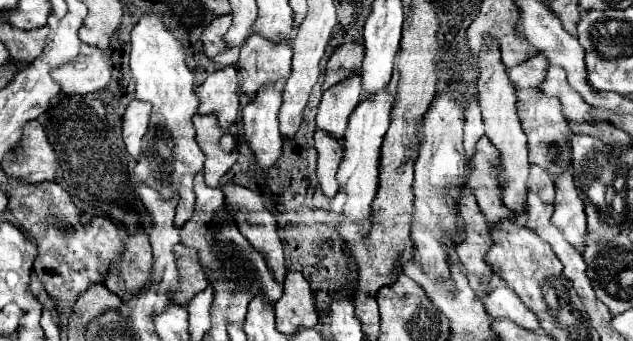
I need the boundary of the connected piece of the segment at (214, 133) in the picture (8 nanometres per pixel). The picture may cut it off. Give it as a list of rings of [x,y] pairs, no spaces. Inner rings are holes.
[[[215,114],[193,116],[193,124],[197,130],[197,144],[205,154],[205,184],[217,188],[221,178],[229,172],[229,168],[237,162],[237,140],[235,128],[219,128]]]

